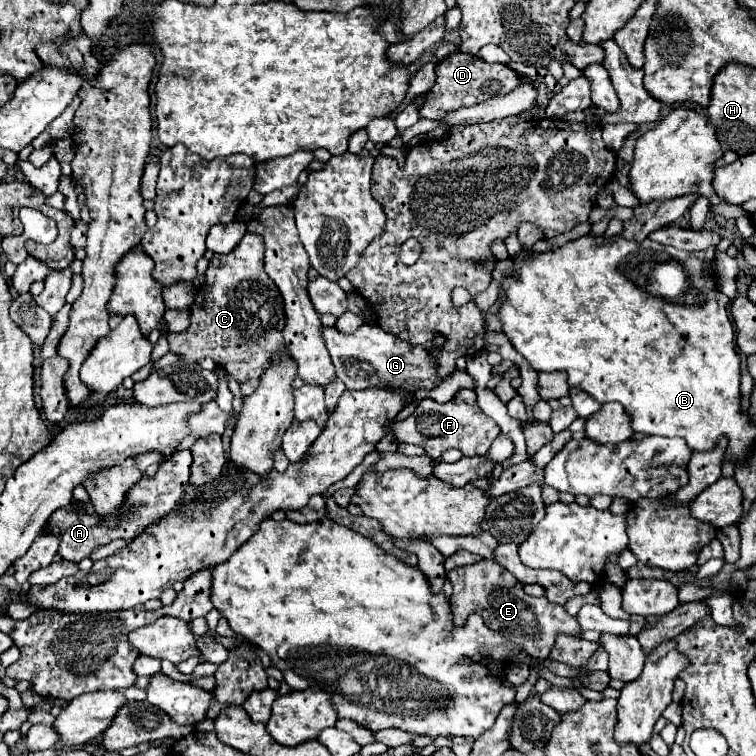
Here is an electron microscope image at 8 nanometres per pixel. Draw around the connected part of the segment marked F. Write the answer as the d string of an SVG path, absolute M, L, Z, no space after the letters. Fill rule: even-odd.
M459 390L459 394L445 404L425 398L417 404L415 412L409 418L393 424L393 436L399 442L423 446L431 458L439 458L449 448L461 450L463 456L481 456L491 448L491 442L499 436L499 432L501 430L497 422L485 416L477 406L477 394L473 390Z

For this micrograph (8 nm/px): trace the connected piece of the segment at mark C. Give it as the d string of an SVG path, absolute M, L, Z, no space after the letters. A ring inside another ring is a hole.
M245 232L241 242L229 254L215 254L207 268L205 282L197 288L195 302L189 308L191 328L177 334L177 340L169 336L171 346L185 344L189 348L189 360L209 356L237 382L259 378L271 362L271 354L285 352L285 342L281 338L285 324L283 302L275 282L265 272L263 252L263 238Z

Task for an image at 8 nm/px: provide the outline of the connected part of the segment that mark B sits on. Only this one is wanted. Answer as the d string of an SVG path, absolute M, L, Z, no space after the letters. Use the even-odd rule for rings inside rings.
M587 234L583 238L571 240L559 248L551 248L551 250L539 252L539 254L535 254L531 248L521 248L519 254L513 258L513 264L515 264L513 274L503 276L503 280L499 284L499 294L503 294L505 300L497 312L497 318L501 322L503 334L509 338L513 348L531 364L533 370L537 370L537 372L563 370L569 376L569 386L585 390L597 402L601 402L601 404L605 404L605 402L623 404L631 416L631 426L635 432L657 434L657 436L681 436L687 440L687 446L691 450L699 450L699 452L711 450L715 446L715 438L719 438L721 434L727 434L729 436L729 450L725 452L725 458L731 458L737 464L741 460L741 450L745 450L745 442L749 442L749 438L753 438L753 428L749 428L749 418L745 418L745 412L741 412L741 408L739 408L741 406L741 398L739 398L741 360L739 360L739 354L735 352L735 332L733 332L733 322L729 318L729 298L723 292L719 292L719 288L715 284L713 254L715 254L715 246L711 246L703 252L683 252L677 248L667 248L667 246L657 244L657 242L651 242L649 238L643 242L631 242L631 240L625 240L621 236L605 238L605 236L595 236L595 234ZM665 260L667 262L675 260L685 268L687 278L691 280L693 294L695 294L693 302L673 302L673 300L657 298L645 290L649 268L653 268L653 262L665 262Z

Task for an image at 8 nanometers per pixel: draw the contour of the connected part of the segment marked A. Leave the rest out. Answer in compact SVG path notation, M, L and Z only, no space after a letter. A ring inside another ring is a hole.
M181 450L175 452L171 458L167 458L159 470L155 472L155 476L143 476L141 482L137 482L125 496L125 502L117 508L117 514L111 518L101 518L99 514L91 514L89 508L83 510L81 502L73 502L69 506L63 506L59 510L55 510L47 522L45 532L53 534L59 538L59 556L63 560L71 560L71 562L81 562L83 558L87 558L97 546L105 546L113 540L133 540L135 536L139 536L141 532L145 532L147 526L151 526L153 522L157 522L157 518L163 518L165 514L169 514L169 510L173 510L177 506L177 502L181 500L185 486L189 484L189 466L191 466L191 452L189 450Z

